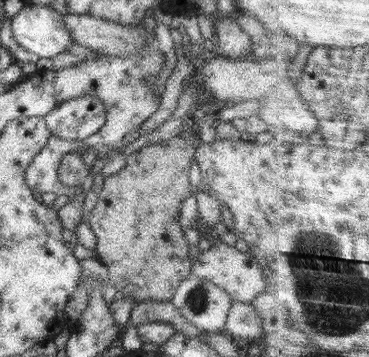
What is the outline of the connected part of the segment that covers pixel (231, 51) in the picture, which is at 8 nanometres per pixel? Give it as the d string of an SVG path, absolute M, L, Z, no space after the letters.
M217 16L215 18L217 35L216 50L228 59L241 59L251 55L253 41L251 37L236 23L234 17Z

